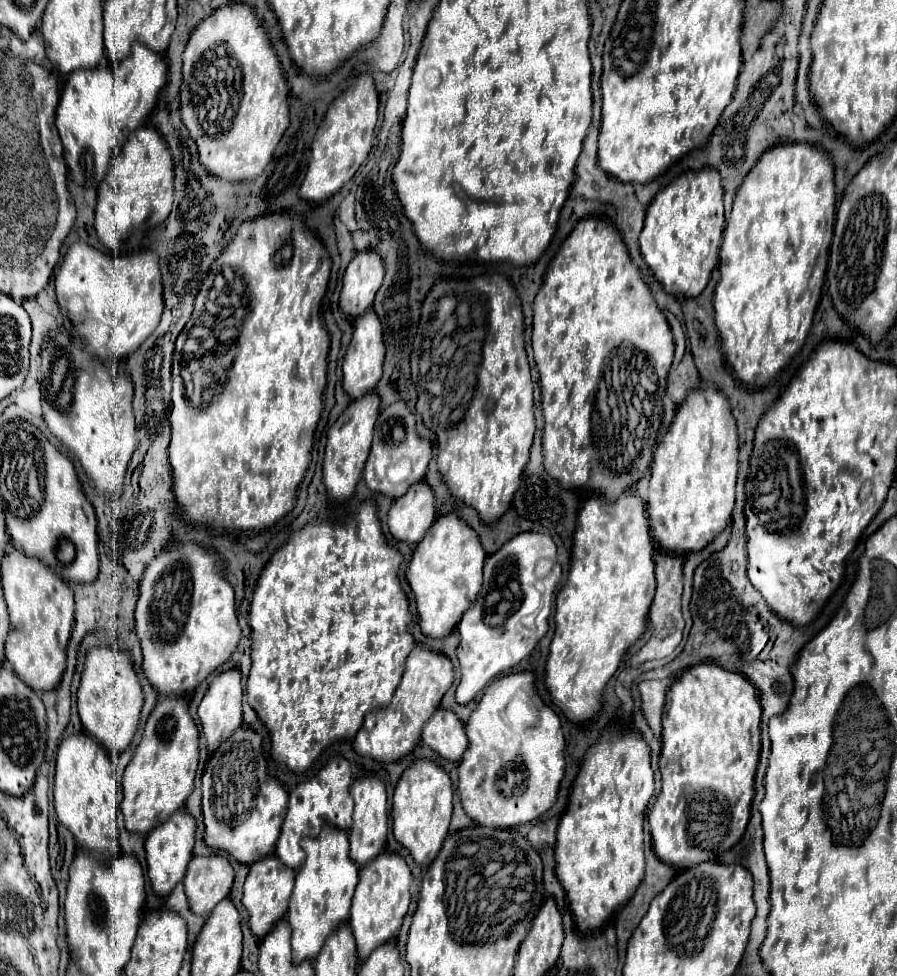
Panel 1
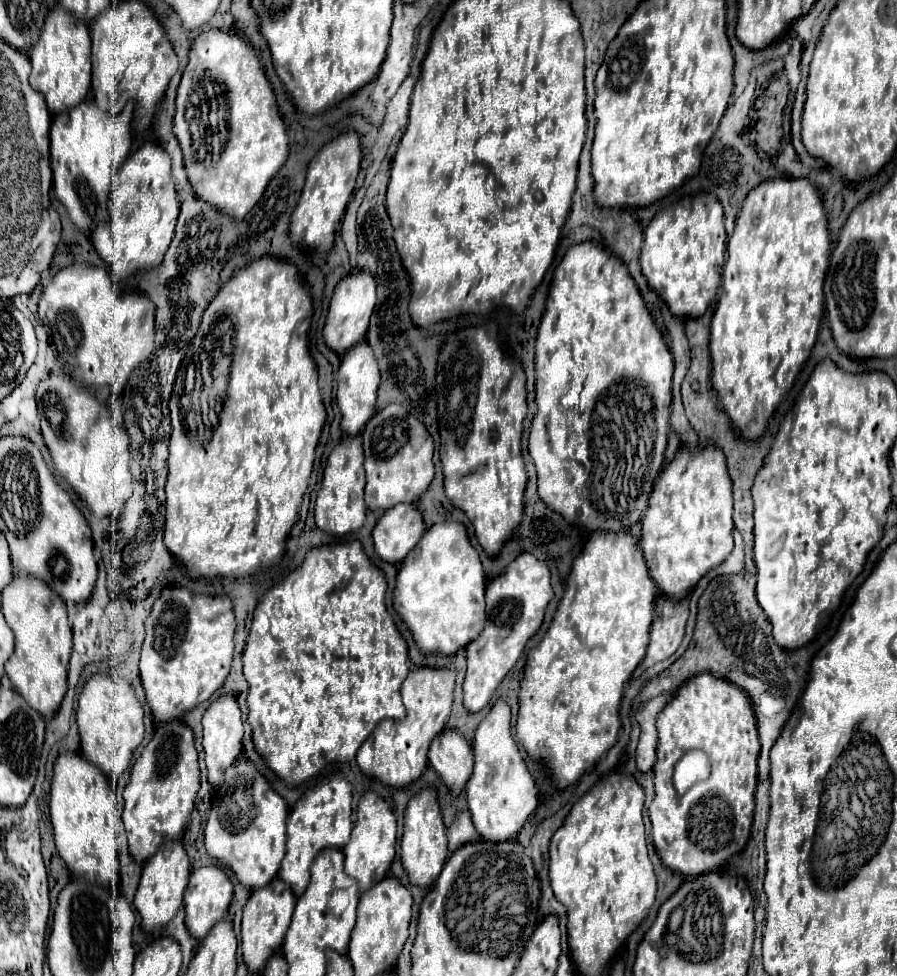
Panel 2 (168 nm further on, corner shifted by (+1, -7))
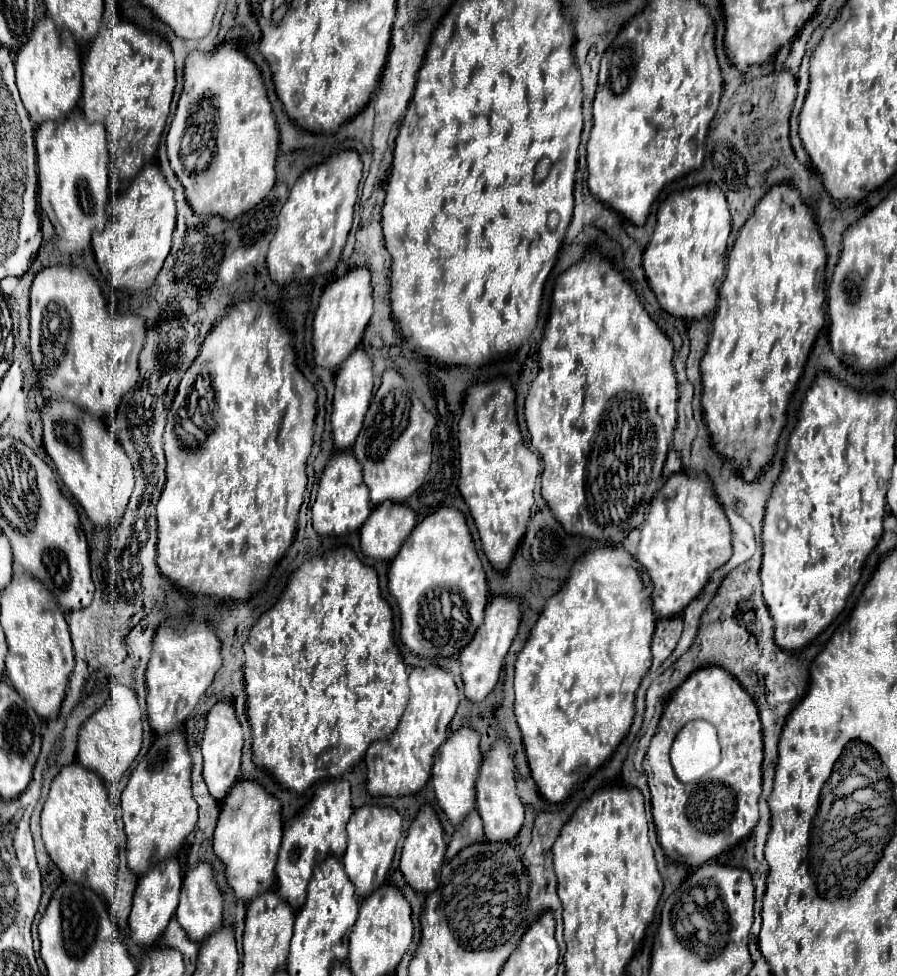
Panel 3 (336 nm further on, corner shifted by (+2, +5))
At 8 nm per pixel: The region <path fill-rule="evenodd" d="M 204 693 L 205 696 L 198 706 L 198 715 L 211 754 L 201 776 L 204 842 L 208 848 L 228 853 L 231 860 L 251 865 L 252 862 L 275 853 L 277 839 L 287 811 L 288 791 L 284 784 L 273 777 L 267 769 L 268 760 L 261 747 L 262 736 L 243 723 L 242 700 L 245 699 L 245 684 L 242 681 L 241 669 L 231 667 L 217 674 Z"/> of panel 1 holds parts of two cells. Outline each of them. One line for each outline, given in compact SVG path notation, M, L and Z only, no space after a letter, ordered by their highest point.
M231 667L217 674L210 682L205 696L198 706L198 715L201 721L202 732L207 738L207 748L210 752L219 749L219 745L238 730L243 723L242 700L245 699L245 684L239 667Z
M242 724L229 739L210 752L201 776L202 815L205 826L204 842L208 848L228 853L231 860L251 865L252 862L275 853L281 825L288 805L288 791L278 778L269 772L268 760L261 747L262 736L247 724Z

